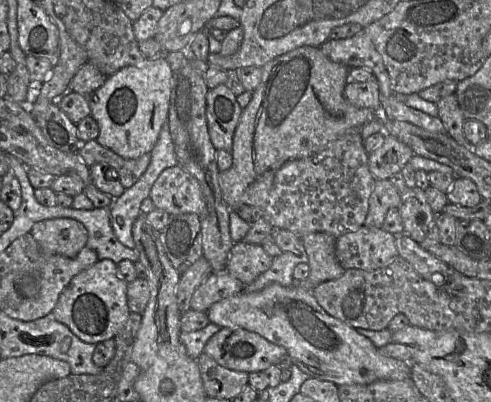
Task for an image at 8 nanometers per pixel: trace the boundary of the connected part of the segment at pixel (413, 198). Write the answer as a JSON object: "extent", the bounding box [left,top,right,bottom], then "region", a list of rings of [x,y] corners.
{"extent":[399,187,435,244],"region":[[[419,187],[408,188],[401,194],[399,213],[402,219],[404,234],[420,244],[427,237],[427,231],[435,222],[425,191]]]}

